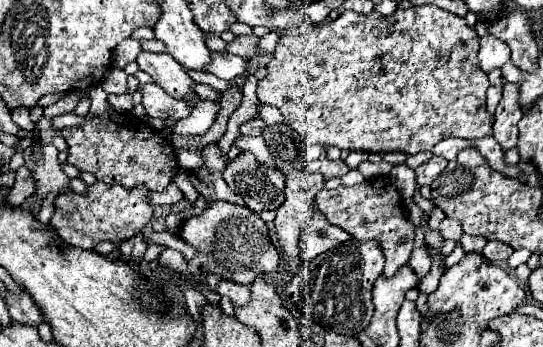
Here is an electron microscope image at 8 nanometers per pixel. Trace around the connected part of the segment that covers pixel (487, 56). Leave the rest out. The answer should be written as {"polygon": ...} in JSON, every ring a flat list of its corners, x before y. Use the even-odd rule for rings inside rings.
{"polygon":[[482,20,477,22,475,30,480,36,480,52,478,52,478,66,482,72,490,74,496,68,502,68,510,60,510,50,504,46,504,42,492,38,488,32,488,24]]}

